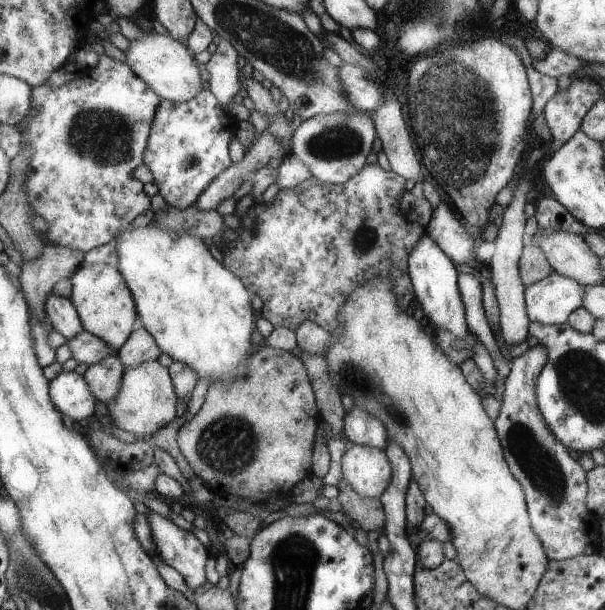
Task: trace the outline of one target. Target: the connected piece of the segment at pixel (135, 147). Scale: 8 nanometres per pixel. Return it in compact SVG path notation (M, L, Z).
M106 54L99 56L99 63L95 67L81 68L80 71L77 71L77 75L75 75L73 81L63 83L63 86L59 87L59 89L49 87L48 82L33 89L34 102L33 109L28 115L29 119L25 118L24 122L16 124L16 127L21 129L21 146L31 151L31 155L29 155L29 171L26 173L27 179L25 179L25 195L27 195L29 203L31 203L33 211L37 215L41 215L45 219L45 223L49 225L49 230L43 234L46 243L53 243L53 245L67 247L67 249L77 249L77 251L86 254L91 249L105 245L105 243L109 243L109 241L115 239L116 235L119 235L125 227L133 223L135 217L141 215L141 213L145 213L151 207L149 197L143 191L143 183L135 179L133 169L144 163L144 153L148 147L153 119L156 118L157 110L163 99L160 95L157 95L156 91L153 91L151 85L145 83L127 64L117 62Z

